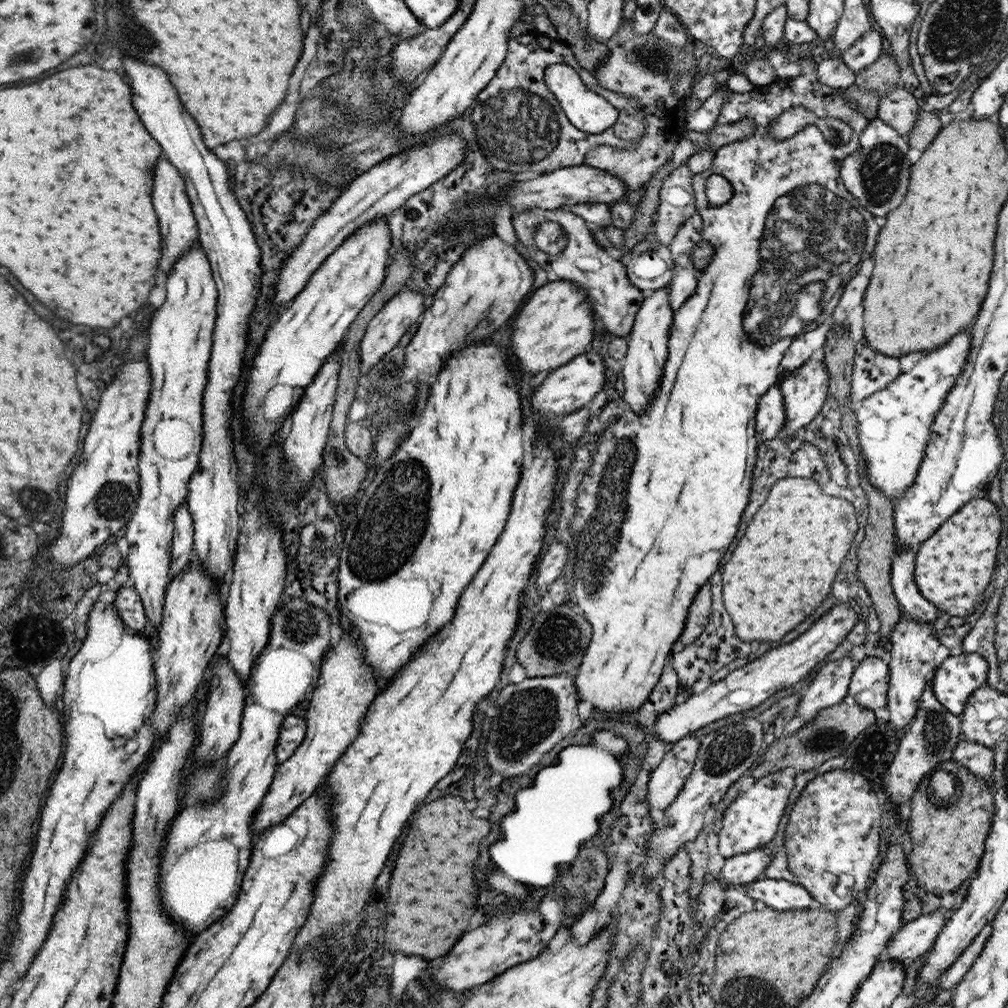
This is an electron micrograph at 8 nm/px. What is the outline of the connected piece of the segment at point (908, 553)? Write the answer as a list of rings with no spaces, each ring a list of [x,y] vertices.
[[[910,547],[905,551],[895,551],[891,568],[891,585],[899,605],[904,608],[912,618],[933,626],[936,616],[936,608],[924,600],[924,596],[918,592],[918,585],[914,580],[914,569],[917,548]]]

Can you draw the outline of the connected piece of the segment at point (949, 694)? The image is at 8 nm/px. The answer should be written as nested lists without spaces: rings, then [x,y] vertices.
[[[962,653],[945,658],[936,668],[932,691],[948,712],[962,714],[970,695],[987,682],[988,661],[980,653]]]

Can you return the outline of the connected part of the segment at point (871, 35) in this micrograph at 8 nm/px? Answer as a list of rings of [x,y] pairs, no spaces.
[[[872,29],[865,32],[852,46],[845,49],[840,57],[845,65],[856,75],[872,64],[882,53],[882,36]]]

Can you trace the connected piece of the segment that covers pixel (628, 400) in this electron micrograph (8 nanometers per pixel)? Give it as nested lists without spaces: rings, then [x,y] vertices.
[[[667,288],[653,291],[650,298],[643,298],[642,307],[636,314],[632,331],[627,338],[626,355],[620,361],[625,384],[623,400],[637,414],[643,414],[647,410],[659,387],[659,379],[668,357],[668,337],[675,312],[670,307]]]

